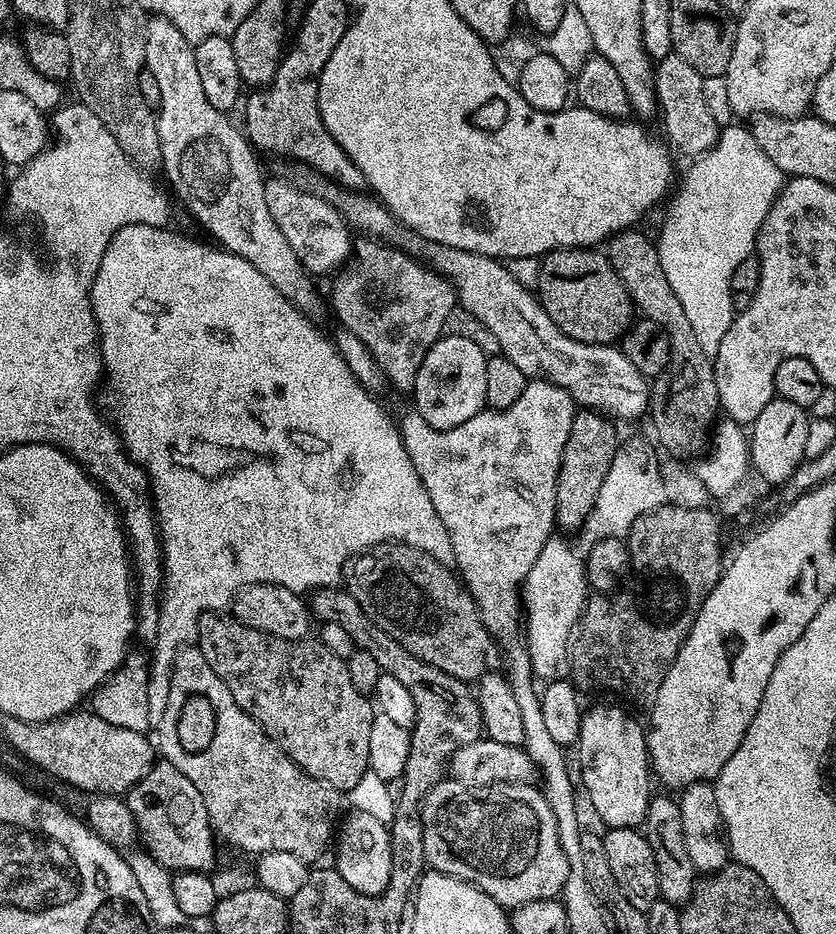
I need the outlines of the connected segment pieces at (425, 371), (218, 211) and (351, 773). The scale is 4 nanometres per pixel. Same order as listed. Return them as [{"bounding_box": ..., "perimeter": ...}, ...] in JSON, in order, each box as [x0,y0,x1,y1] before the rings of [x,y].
[{"bounding_box":[410,335,486,430],"perimeter":[[[441,335],[440,339],[428,344],[410,393],[411,399],[416,399],[415,411],[438,430],[462,426],[462,422],[486,408],[486,352],[468,336],[448,335]]]},{"bounding_box":[144,14,316,313],"perimeter":[[[155,14],[148,16],[148,25],[146,26],[146,58],[144,59],[144,67],[150,74],[154,74],[154,82],[158,82],[158,94],[160,95],[160,103],[155,109],[156,129],[158,130],[158,142],[160,143],[160,162],[159,167],[164,168],[164,176],[168,179],[167,187],[176,191],[176,196],[182,203],[188,204],[188,208],[192,211],[192,216],[213,236],[219,247],[225,252],[233,252],[238,258],[246,258],[246,262],[250,262],[250,266],[254,266],[254,270],[258,270],[258,274],[262,274],[262,278],[266,278],[266,282],[270,282],[270,286],[274,286],[274,290],[278,290],[278,294],[282,294],[294,307],[299,308],[301,312],[311,313],[311,308],[316,304],[316,288],[313,277],[304,269],[302,262],[298,258],[298,254],[294,254],[294,250],[290,250],[290,242],[286,242],[286,238],[282,234],[282,230],[278,230],[274,218],[270,218],[270,209],[266,206],[266,196],[264,194],[265,177],[260,176],[260,164],[256,161],[257,153],[251,144],[248,143],[248,137],[244,135],[239,127],[236,128],[228,121],[229,117],[223,112],[219,112],[214,106],[210,106],[210,102],[206,102],[206,94],[202,94],[202,78],[198,74],[198,66],[194,62],[195,47],[189,40],[182,38],[182,33],[178,30],[178,26],[174,26],[174,22],[170,22],[165,16],[157,16]]]},{"bounding_box":[196,612,374,790],"perimeter":[[[204,612],[200,615],[196,626],[196,640],[198,641],[200,652],[206,658],[206,662],[210,662],[210,670],[214,670],[214,674],[218,674],[218,678],[222,678],[222,682],[226,682],[230,694],[234,694],[234,702],[238,702],[238,706],[242,706],[244,712],[249,712],[249,714],[264,727],[264,733],[267,734],[286,755],[291,756],[292,759],[296,761],[296,765],[308,776],[313,776],[315,780],[320,780],[323,784],[329,784],[331,788],[349,790],[362,778],[364,772],[369,771],[370,728],[374,715],[373,701],[369,699],[367,695],[359,693],[358,690],[354,688],[350,680],[350,674],[347,672],[345,661],[341,659],[341,657],[334,655],[325,644],[320,643],[319,639],[280,640],[274,635],[268,635],[256,629],[251,629],[250,626],[246,626],[236,620],[232,614]]]}]

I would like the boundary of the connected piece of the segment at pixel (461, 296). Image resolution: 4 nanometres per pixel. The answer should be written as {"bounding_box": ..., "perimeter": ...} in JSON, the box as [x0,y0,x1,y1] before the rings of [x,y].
{"bounding_box":[310,175,649,420],"perimeter":[[[317,175],[315,179],[310,184],[310,191],[337,208],[349,229],[401,248],[408,255],[419,258],[439,276],[445,276],[456,291],[459,307],[464,307],[478,323],[488,327],[489,334],[500,343],[499,351],[510,358],[510,362],[514,362],[524,376],[562,386],[562,390],[566,390],[579,407],[600,411],[616,420],[630,420],[649,409],[649,381],[626,358],[624,352],[615,345],[582,343],[562,334],[550,314],[546,314],[537,293],[522,286],[522,282],[510,274],[507,263],[492,256],[479,256],[427,240],[401,226],[375,195],[363,196],[363,191],[341,188],[326,176]]]}

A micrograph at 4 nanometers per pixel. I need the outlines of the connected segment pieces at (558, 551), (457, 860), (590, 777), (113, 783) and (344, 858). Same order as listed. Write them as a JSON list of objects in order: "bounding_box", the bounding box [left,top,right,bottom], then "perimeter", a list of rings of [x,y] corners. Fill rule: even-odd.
[{"bounding_box":[522,534,590,682],"perimeter":[[[553,534],[548,539],[522,585],[522,628],[526,633],[532,669],[544,682],[563,680],[571,673],[570,649],[590,596],[585,553],[563,538],[568,539],[560,534]]]},{"bounding_box":[420,778,568,910],"perimeter":[[[445,778],[426,794],[423,804],[420,806],[420,821],[424,827],[424,859],[429,869],[444,872],[448,876],[455,876],[458,880],[465,880],[475,888],[480,888],[494,902],[498,902],[501,908],[511,910],[520,908],[526,902],[535,900],[554,900],[563,893],[568,877],[568,859],[560,845],[558,838],[558,826],[554,822],[554,810],[550,810],[548,799],[543,791],[532,784],[491,784],[490,786],[466,786],[454,778]]]},{"bounding_box":[578,704,654,829],"perimeter":[[[600,704],[597,708],[592,708],[583,713],[580,718],[580,739],[578,741],[578,749],[580,748],[580,776],[578,772],[578,780],[582,785],[582,792],[588,795],[588,800],[592,803],[592,808],[596,811],[598,819],[604,823],[604,826],[608,828],[634,828],[639,829],[643,825],[644,819],[646,818],[646,810],[648,809],[648,801],[652,799],[654,795],[654,789],[648,785],[648,776],[650,780],[650,761],[648,758],[648,737],[646,735],[646,728],[643,723],[639,724],[634,717],[631,716],[628,711],[623,707],[615,708],[612,704]]]},{"bounding_box":[4,710,153,794],"perimeter":[[[84,710],[42,722],[5,719],[4,740],[22,759],[72,788],[95,794],[128,793],[153,766],[153,741],[143,732],[110,725],[92,710],[80,711]]]},{"bounding_box":[334,809,396,896],"perimeter":[[[351,809],[348,814],[344,822],[341,821],[342,830],[340,832],[339,829],[336,836],[334,867],[342,878],[354,887],[354,890],[371,896],[379,896],[389,887],[394,878],[396,858],[391,841],[391,831],[386,824],[368,812]]]}]

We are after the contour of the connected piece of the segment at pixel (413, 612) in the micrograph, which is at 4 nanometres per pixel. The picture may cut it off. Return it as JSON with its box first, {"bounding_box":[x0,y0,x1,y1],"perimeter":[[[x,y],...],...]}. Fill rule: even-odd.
{"bounding_box":[342,542,502,682],"perimeter":[[[389,542],[379,545],[363,554],[357,554],[353,556],[351,560],[347,560],[347,562],[344,563],[344,575],[342,580],[348,591],[352,593],[353,598],[364,607],[364,611],[367,612],[369,616],[379,621],[384,631],[392,635],[406,650],[410,650],[410,654],[422,658],[422,662],[426,662],[430,666],[434,666],[438,670],[450,674],[454,678],[458,678],[465,682],[476,682],[479,681],[481,676],[486,675],[487,672],[493,671],[493,669],[501,663],[502,653],[500,651],[500,645],[496,643],[495,637],[486,630],[486,626],[480,617],[480,611],[476,609],[476,604],[473,602],[472,596],[468,593],[467,588],[464,587],[463,583],[461,583],[453,573],[452,577],[448,571],[449,569],[445,567],[445,565],[438,563],[430,554],[426,554],[420,548],[415,548],[409,544]]]}

